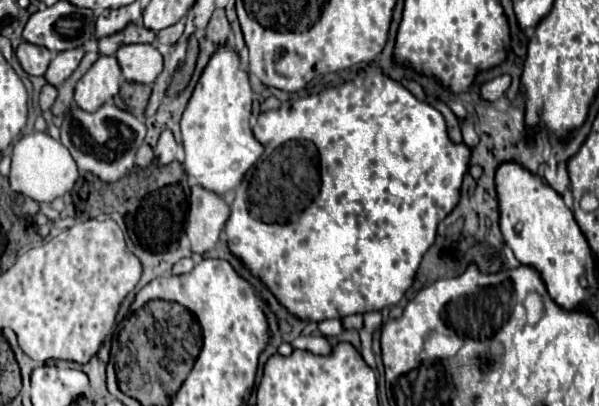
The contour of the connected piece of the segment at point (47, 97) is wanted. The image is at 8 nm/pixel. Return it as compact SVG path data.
M44 85L40 91L40 109L48 111L56 99L56 89L52 85Z

